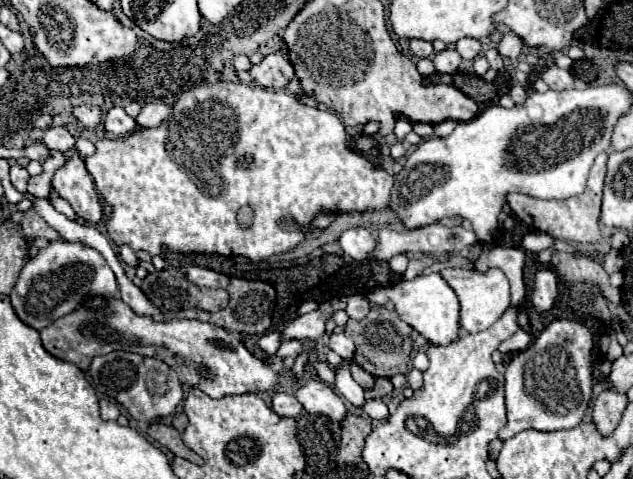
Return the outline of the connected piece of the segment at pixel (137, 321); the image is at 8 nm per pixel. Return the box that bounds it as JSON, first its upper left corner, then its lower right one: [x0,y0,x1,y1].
[42,298,280,398]

